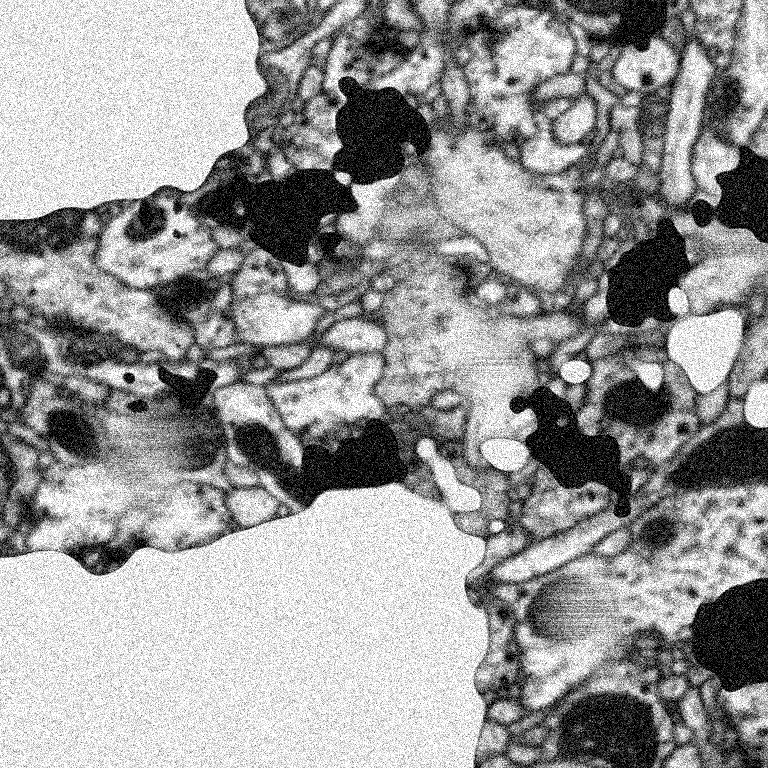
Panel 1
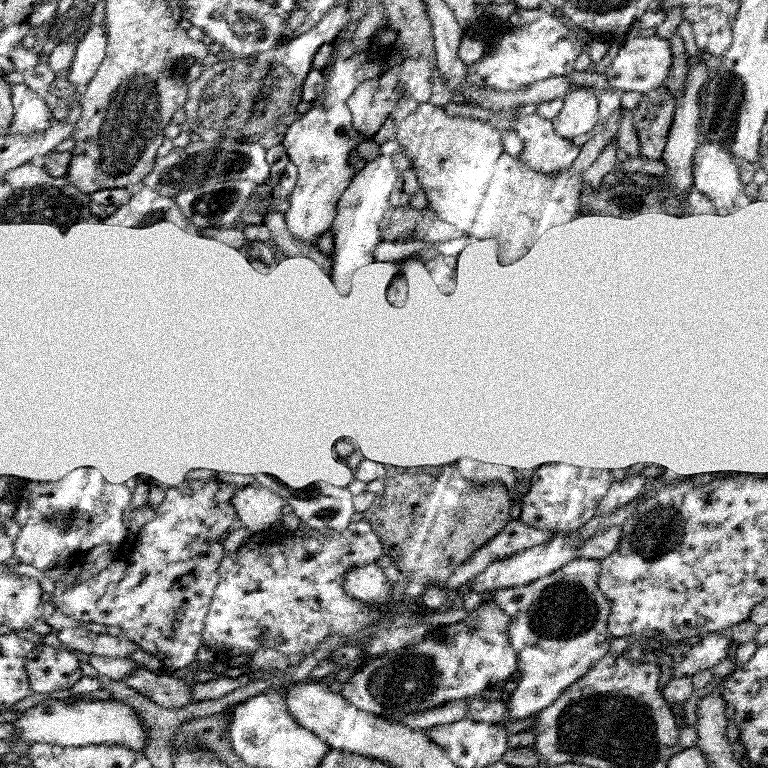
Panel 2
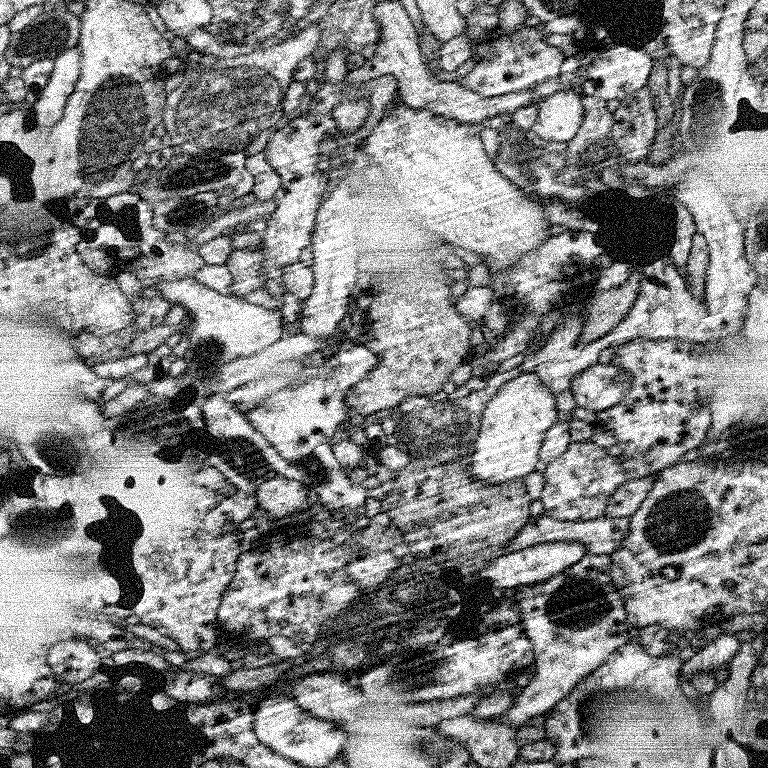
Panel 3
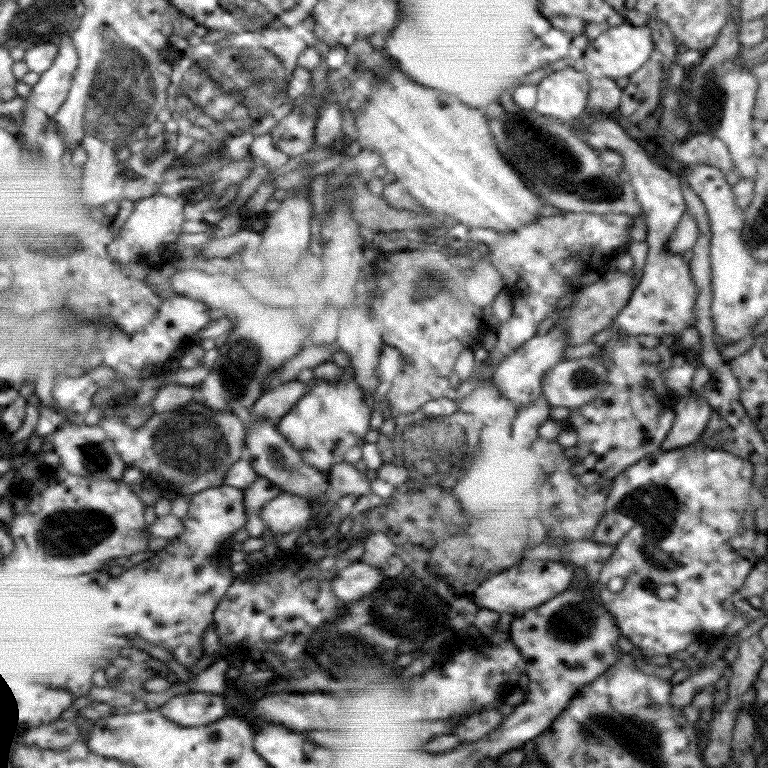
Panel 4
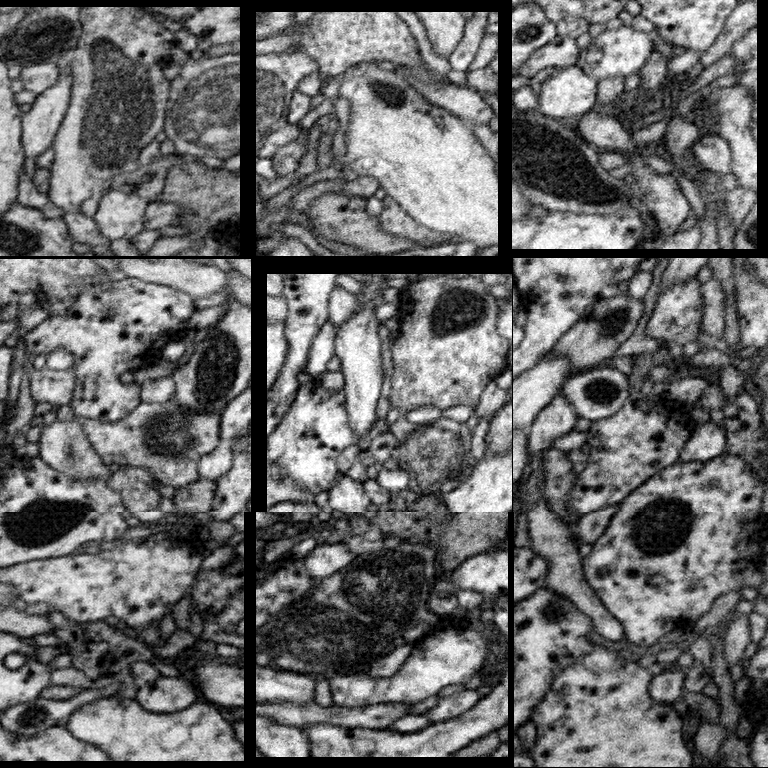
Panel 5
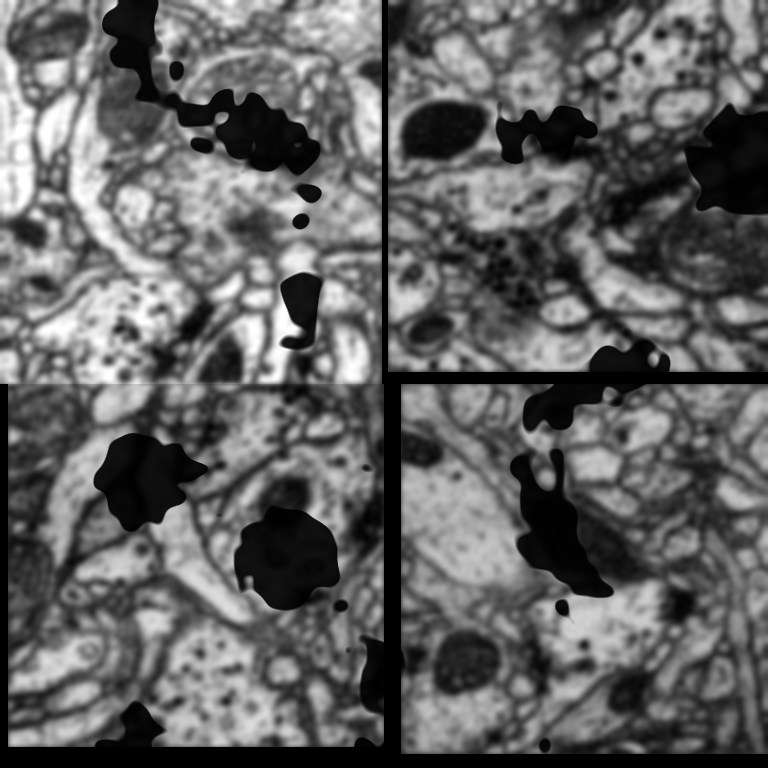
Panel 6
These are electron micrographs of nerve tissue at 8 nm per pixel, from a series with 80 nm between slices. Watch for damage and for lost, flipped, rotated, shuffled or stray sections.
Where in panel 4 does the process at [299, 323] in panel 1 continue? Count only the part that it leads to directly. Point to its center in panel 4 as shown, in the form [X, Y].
[264, 335]

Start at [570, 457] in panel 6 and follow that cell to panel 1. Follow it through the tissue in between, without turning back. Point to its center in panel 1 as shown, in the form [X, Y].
[570, 128]

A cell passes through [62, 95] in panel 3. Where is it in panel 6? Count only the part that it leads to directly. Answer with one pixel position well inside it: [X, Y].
[57, 121]

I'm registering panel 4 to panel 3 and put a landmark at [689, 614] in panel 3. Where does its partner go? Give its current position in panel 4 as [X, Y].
[685, 632]

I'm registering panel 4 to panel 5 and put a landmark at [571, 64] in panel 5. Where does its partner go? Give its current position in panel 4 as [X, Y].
[568, 62]

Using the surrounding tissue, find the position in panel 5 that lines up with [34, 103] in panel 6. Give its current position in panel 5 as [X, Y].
[20, 110]

